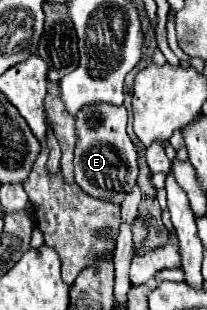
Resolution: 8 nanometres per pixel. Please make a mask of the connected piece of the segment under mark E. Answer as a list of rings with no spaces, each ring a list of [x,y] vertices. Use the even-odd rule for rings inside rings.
[[[88,104],[76,114],[76,150],[74,150],[74,180],[78,186],[100,200],[116,202],[120,204],[124,196],[130,192],[130,188],[136,182],[138,176],[138,162],[136,162],[136,150],[132,146],[132,140],[126,134],[126,108],[114,106],[114,104]]]

